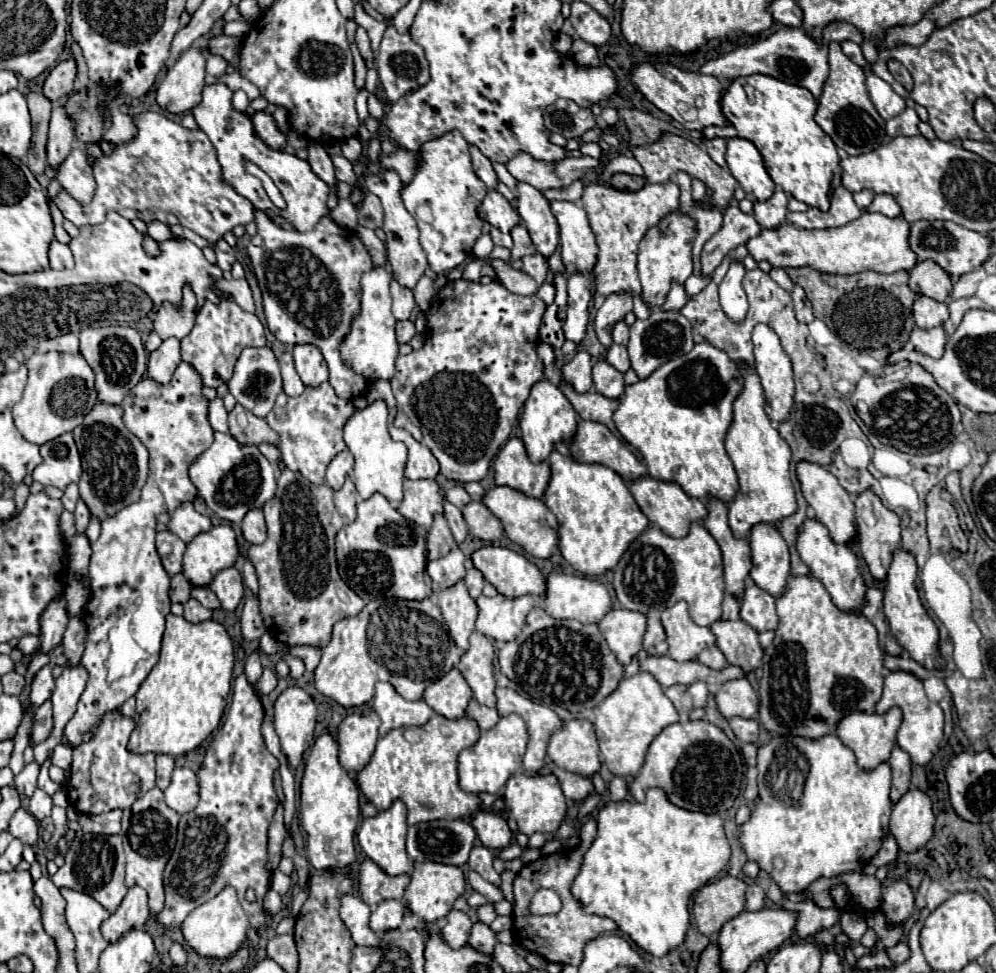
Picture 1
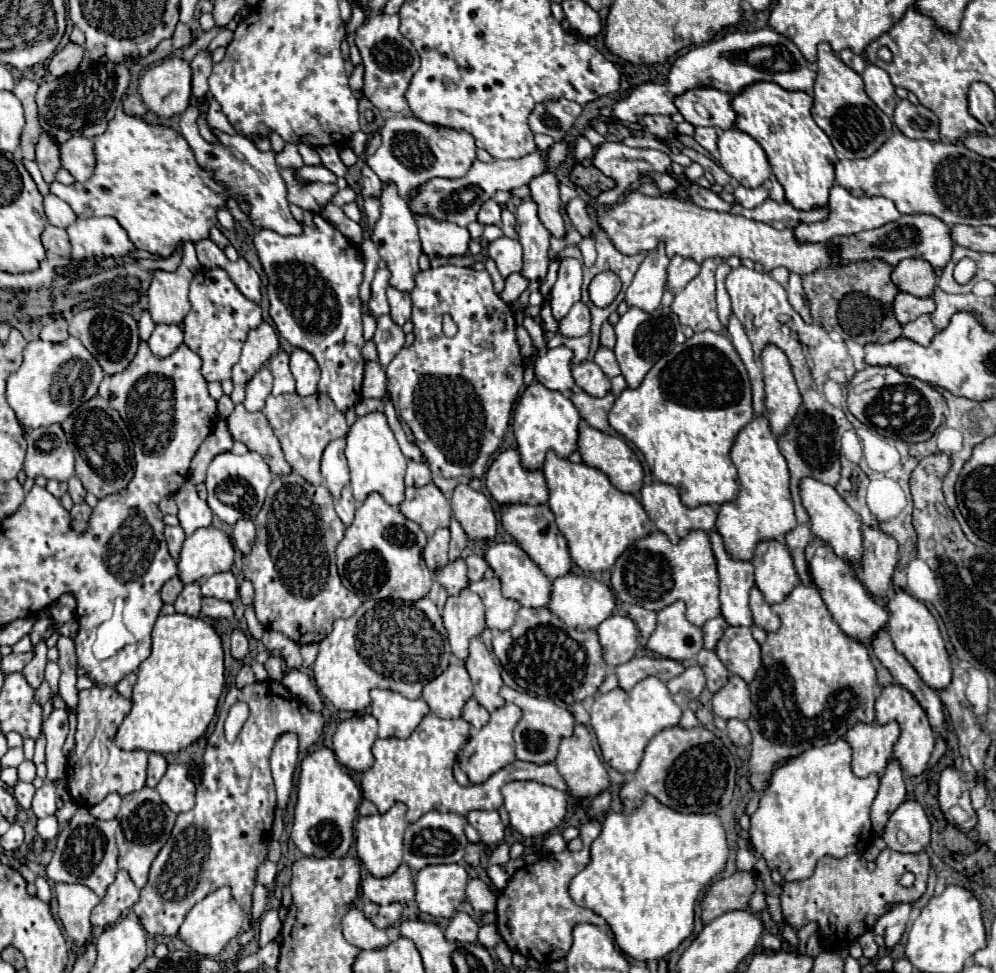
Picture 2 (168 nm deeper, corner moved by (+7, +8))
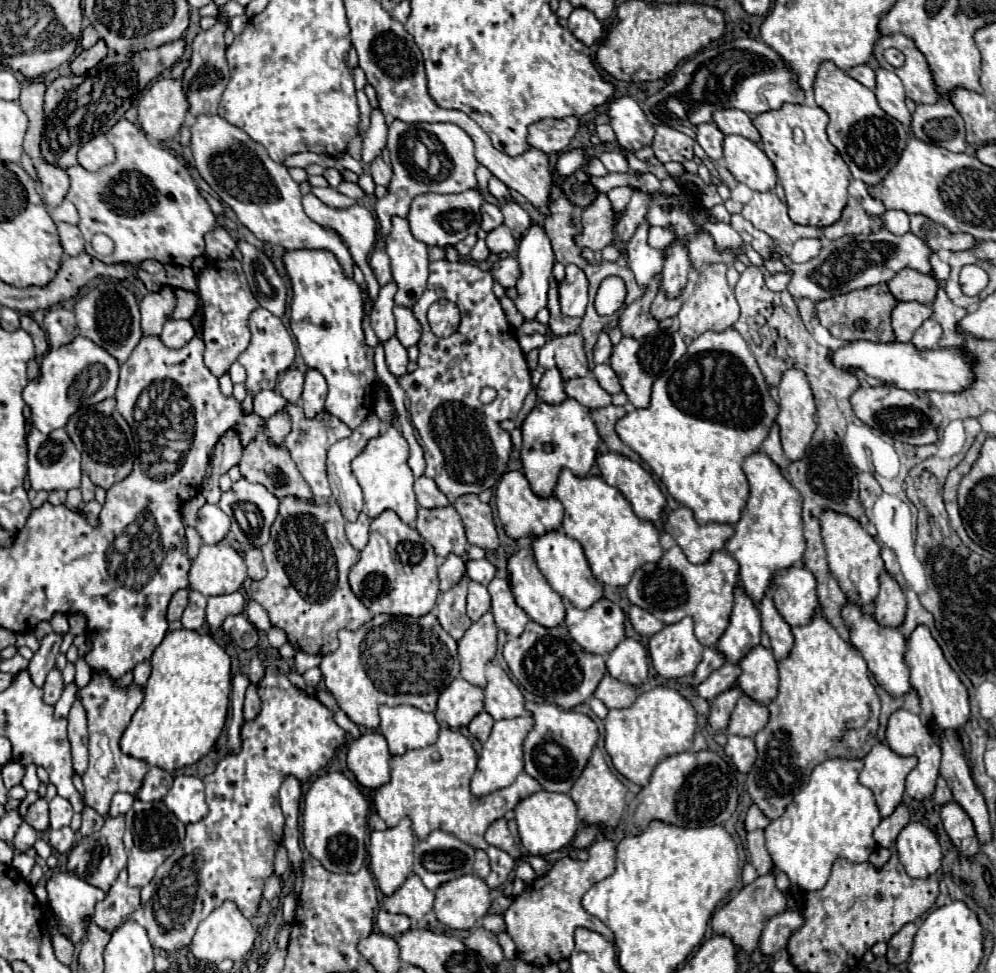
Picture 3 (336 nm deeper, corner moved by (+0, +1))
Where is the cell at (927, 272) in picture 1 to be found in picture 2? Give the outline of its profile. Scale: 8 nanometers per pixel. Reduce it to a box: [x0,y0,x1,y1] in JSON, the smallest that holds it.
[892,259,936,297]

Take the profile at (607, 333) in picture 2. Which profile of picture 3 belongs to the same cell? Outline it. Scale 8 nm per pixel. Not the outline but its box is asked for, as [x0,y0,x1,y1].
[593,334,611,364]

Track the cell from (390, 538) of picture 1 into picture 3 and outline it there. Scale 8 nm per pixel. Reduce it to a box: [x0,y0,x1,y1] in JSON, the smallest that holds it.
[349,510,439,616]

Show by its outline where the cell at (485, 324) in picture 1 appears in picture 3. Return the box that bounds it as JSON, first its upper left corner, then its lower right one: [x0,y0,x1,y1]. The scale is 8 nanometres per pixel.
[399,260,533,502]

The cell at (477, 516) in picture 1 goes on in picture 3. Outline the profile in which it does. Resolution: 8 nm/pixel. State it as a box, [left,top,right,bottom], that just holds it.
[453,494,499,550]

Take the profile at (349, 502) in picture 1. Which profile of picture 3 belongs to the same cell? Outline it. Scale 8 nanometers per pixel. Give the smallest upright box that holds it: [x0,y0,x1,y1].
[345,512,371,552]

